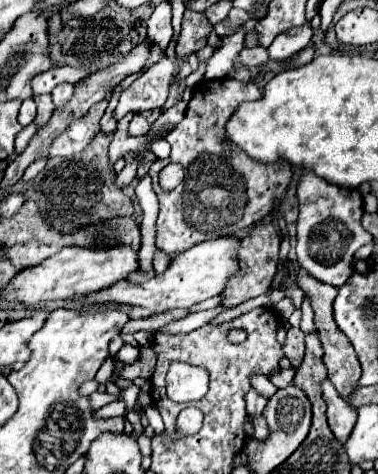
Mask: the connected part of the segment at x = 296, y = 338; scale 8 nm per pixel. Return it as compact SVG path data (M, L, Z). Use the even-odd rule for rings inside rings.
M290 328L284 344L284 354L290 358L292 366L298 368L304 358L304 332L300 328Z

